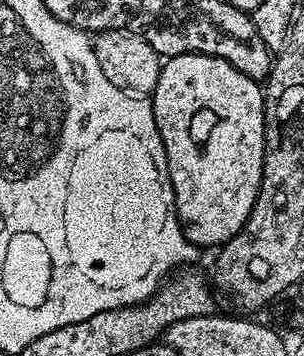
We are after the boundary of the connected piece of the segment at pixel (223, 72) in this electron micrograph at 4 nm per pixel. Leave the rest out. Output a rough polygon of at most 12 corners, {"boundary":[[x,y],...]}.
{"boundary":[[222,58],[150,99],[184,236],[222,246],[262,182],[264,94]]}

